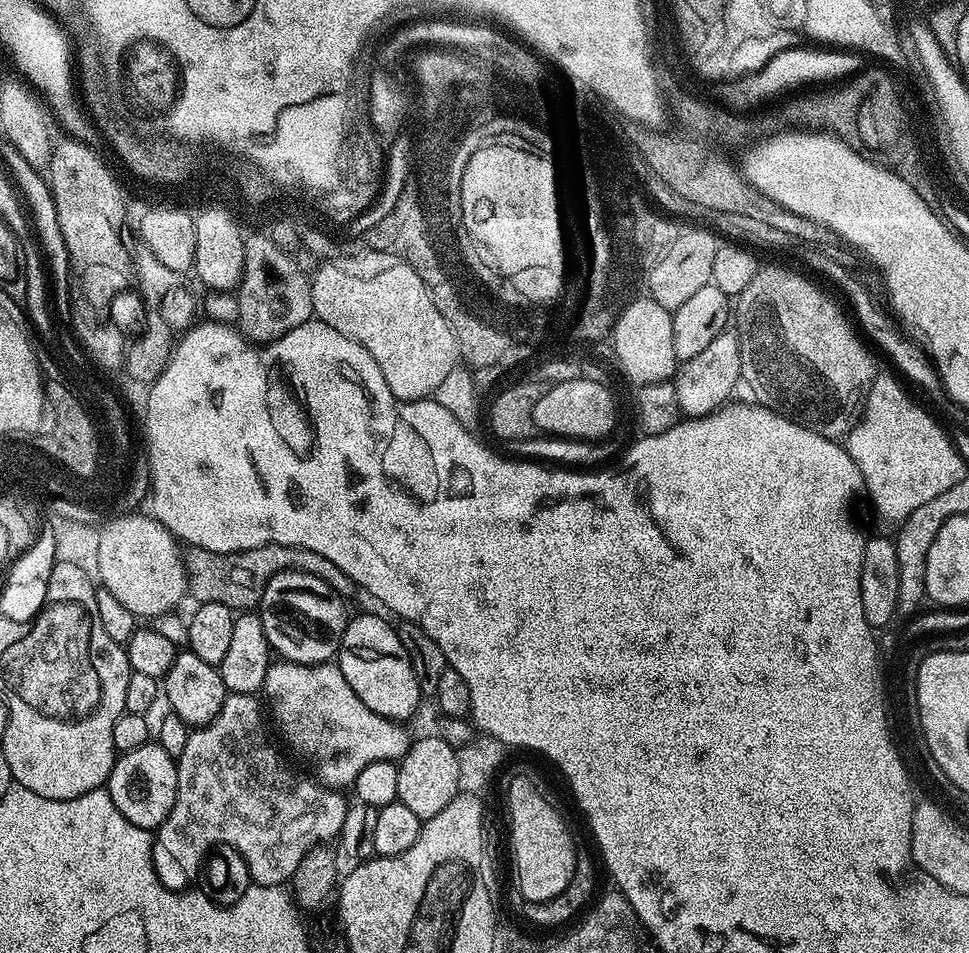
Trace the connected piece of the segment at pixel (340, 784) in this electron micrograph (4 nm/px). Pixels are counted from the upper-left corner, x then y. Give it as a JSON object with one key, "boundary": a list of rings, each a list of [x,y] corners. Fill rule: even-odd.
{"boundary":[[[283,658],[277,659],[275,662],[269,664],[268,666],[268,673],[266,674],[266,678],[264,679],[264,687],[262,689],[262,696],[263,699],[266,701],[268,699],[268,704],[270,707],[272,707],[272,716],[274,719],[276,719],[276,724],[278,727],[280,727],[280,732],[282,735],[284,735],[284,740],[286,743],[289,744],[290,747],[293,748],[294,751],[297,752],[298,755],[301,756],[302,759],[305,760],[306,763],[309,764],[310,767],[313,768],[316,773],[314,773],[315,779],[319,781],[319,783],[323,784],[326,788],[331,788],[333,790],[344,790],[344,787],[355,785],[356,779],[358,778],[358,774],[362,774],[362,770],[366,770],[366,766],[370,766],[370,762],[382,762],[383,760],[391,760],[393,762],[399,761],[401,756],[405,756],[408,752],[408,746],[410,743],[410,735],[408,736],[408,732],[403,723],[397,722],[395,720],[387,720],[386,717],[384,717],[382,714],[374,714],[374,710],[370,710],[370,706],[366,706],[366,702],[362,702],[362,698],[358,698],[358,694],[354,694],[354,690],[350,690],[350,682],[346,682],[346,678],[342,674],[342,670],[332,662],[325,662],[323,664],[293,664],[291,660],[286,660]]]}

